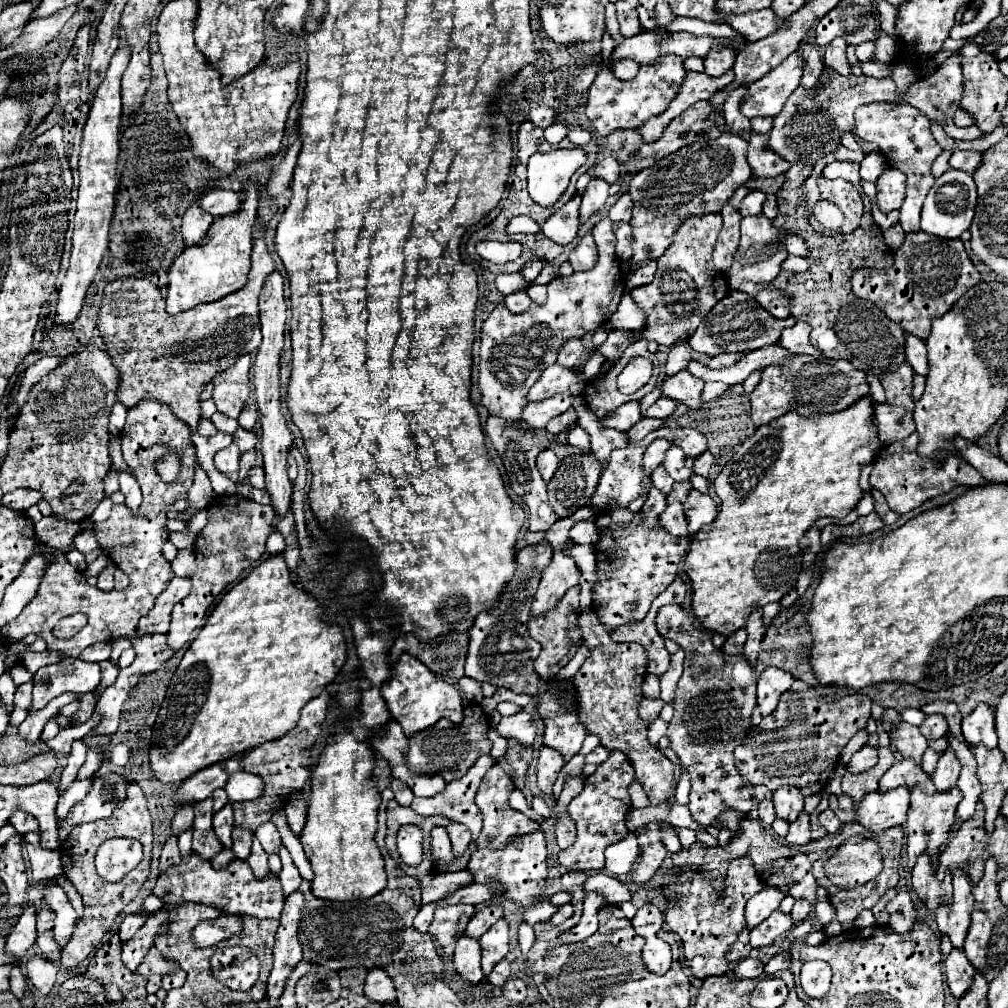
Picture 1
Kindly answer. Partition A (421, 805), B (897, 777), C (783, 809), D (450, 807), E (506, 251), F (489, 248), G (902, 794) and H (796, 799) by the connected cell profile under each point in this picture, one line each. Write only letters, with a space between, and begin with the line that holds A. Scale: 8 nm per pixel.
A D
B
C H
E F
G

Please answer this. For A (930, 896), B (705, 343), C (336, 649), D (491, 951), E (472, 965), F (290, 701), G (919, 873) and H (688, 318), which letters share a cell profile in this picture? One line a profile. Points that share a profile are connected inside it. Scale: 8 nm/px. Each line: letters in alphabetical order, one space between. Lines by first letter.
A G
B
C F
D
E
H

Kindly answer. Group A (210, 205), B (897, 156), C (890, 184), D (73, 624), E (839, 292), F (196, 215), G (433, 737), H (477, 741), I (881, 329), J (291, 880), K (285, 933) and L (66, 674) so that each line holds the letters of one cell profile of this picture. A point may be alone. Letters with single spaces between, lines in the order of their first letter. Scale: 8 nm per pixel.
A
B
C
D
E I
F
G H
J
K
L

